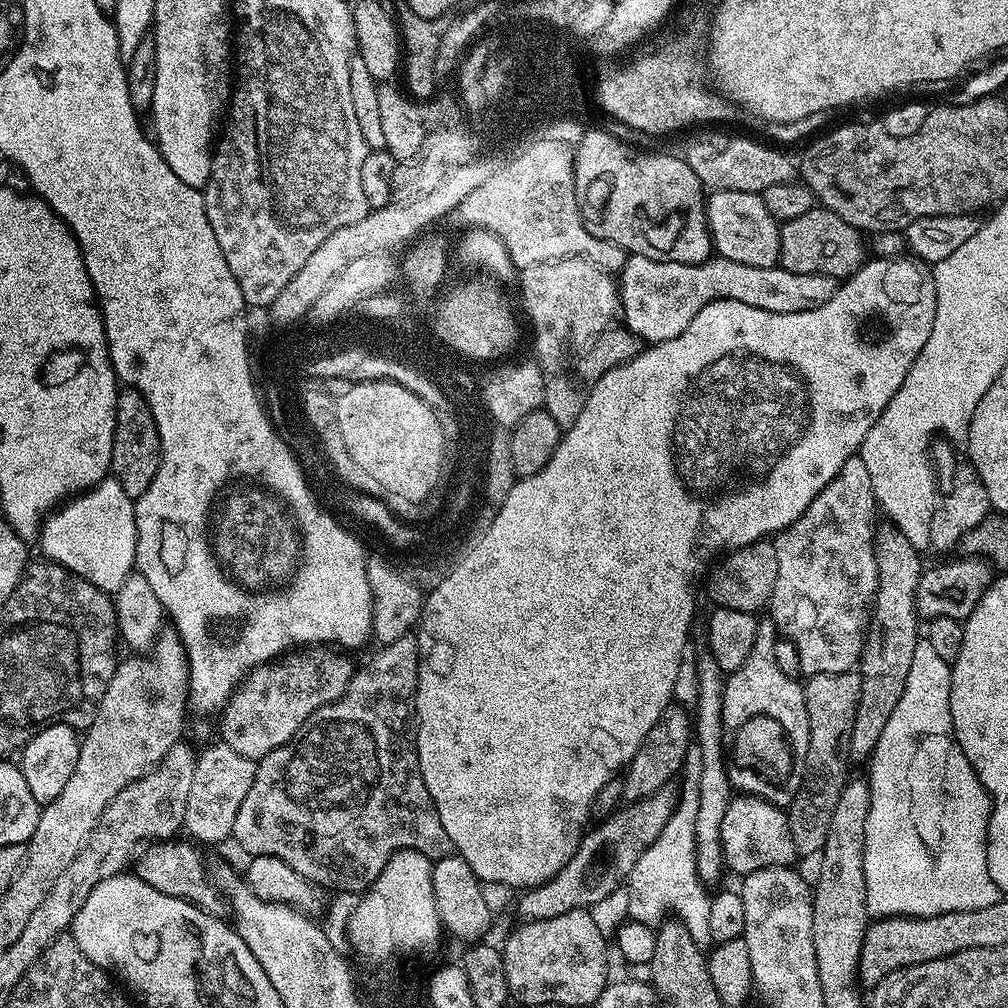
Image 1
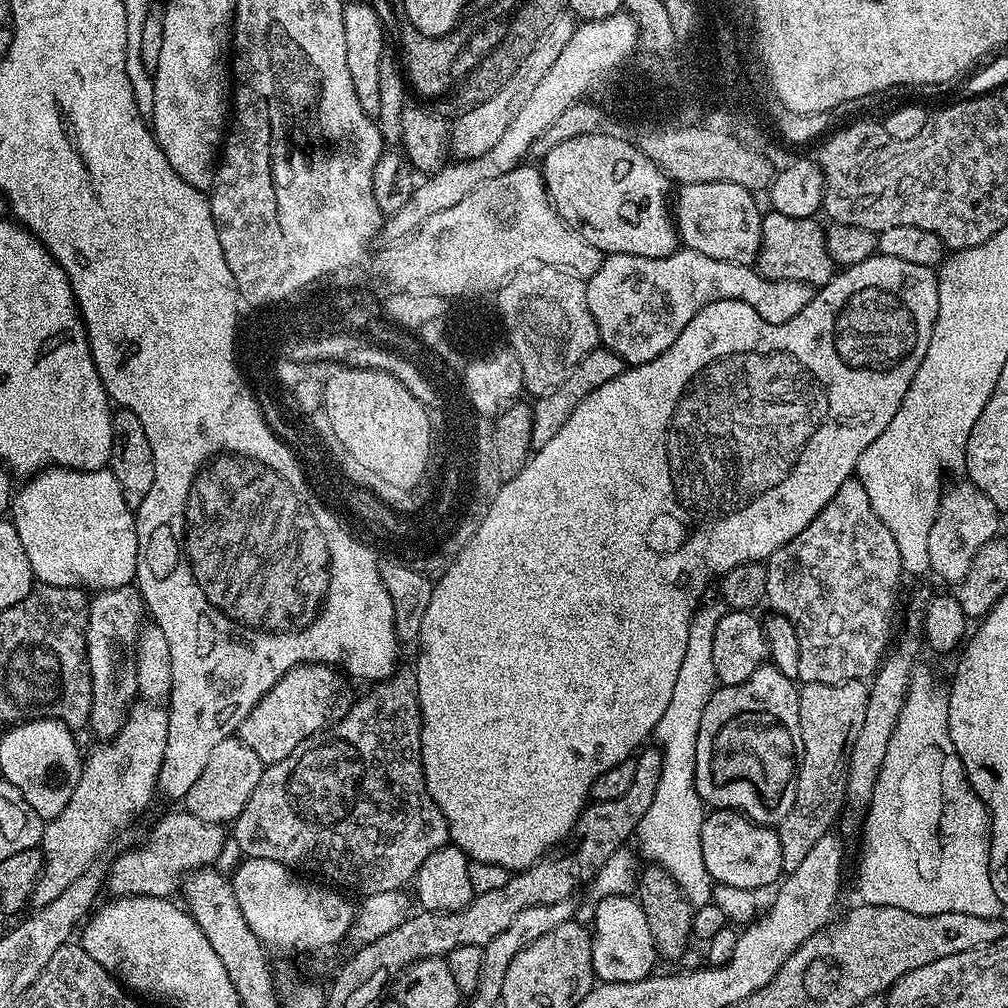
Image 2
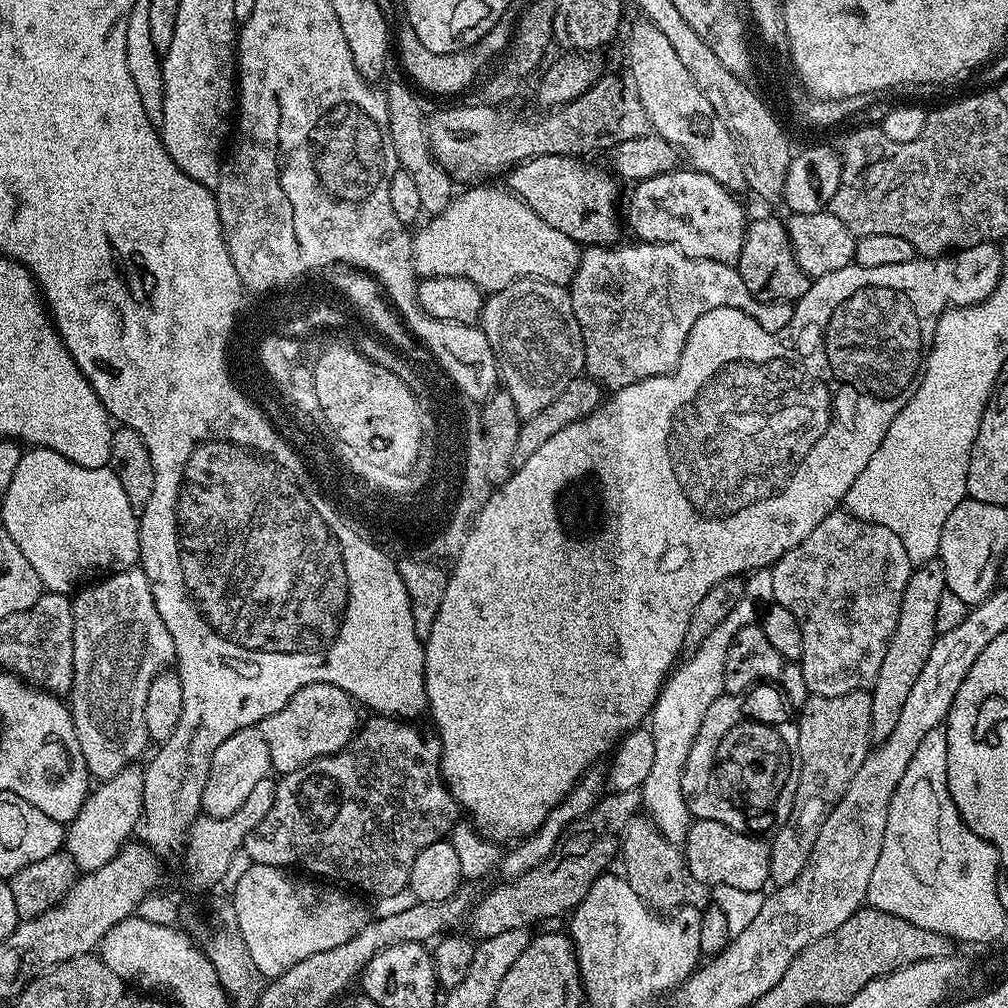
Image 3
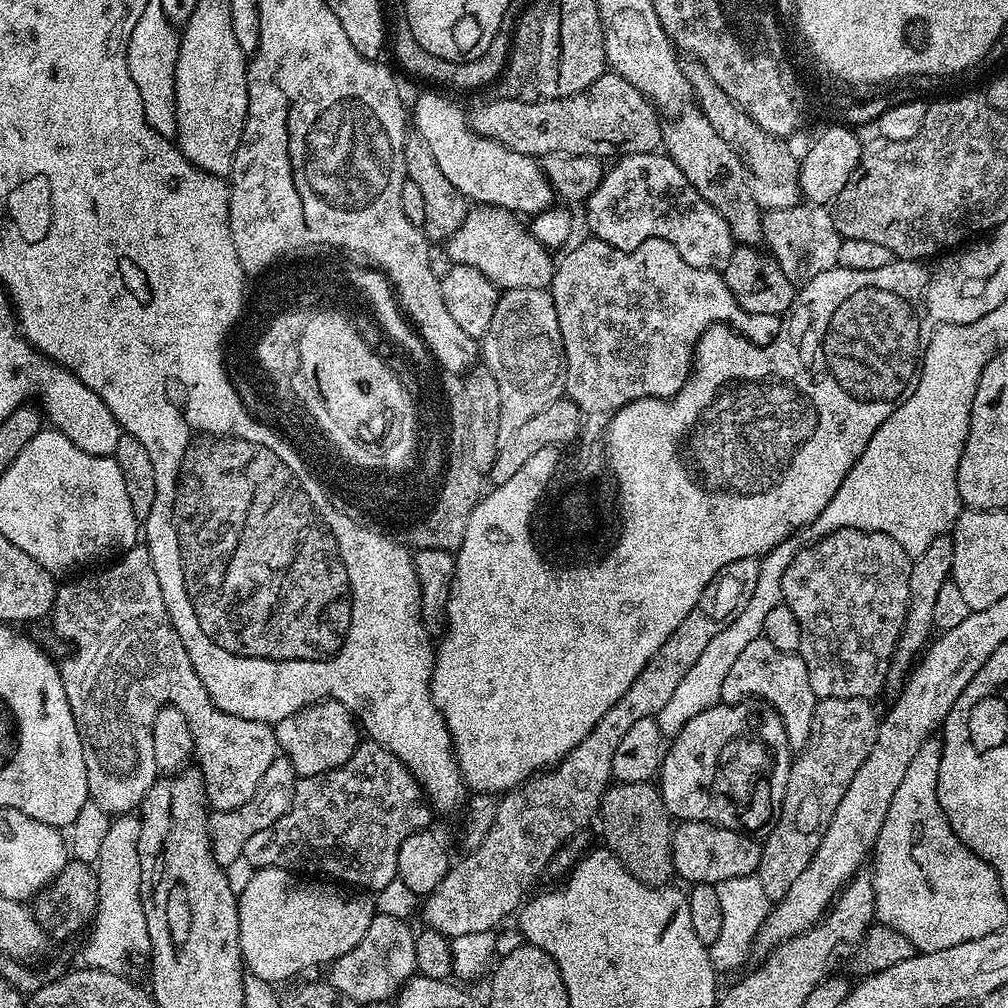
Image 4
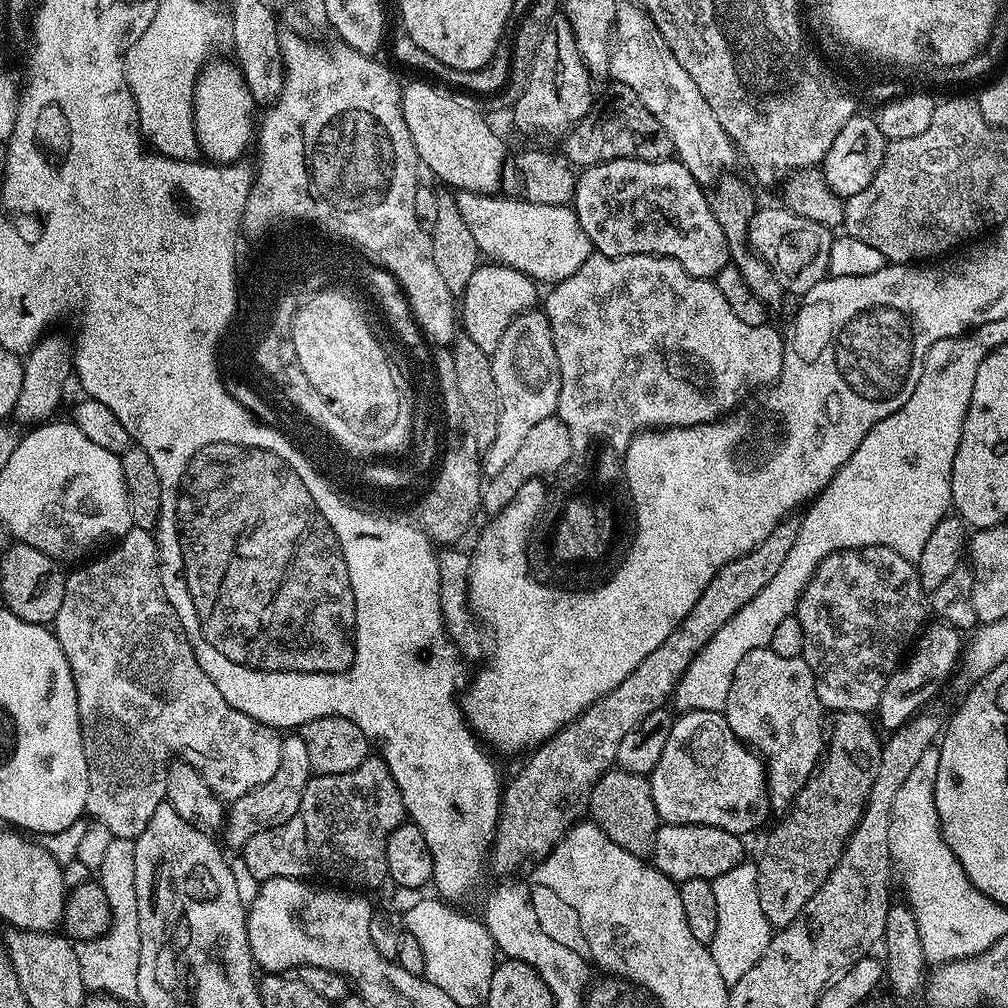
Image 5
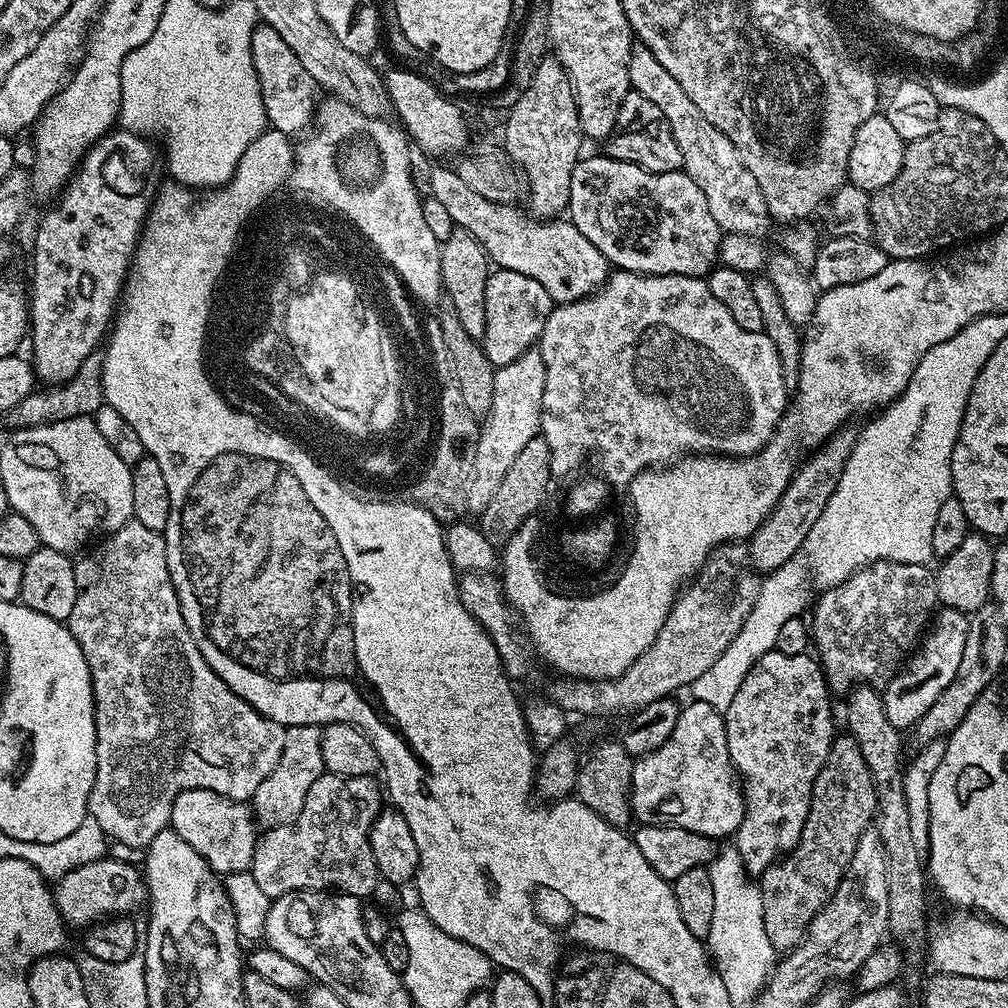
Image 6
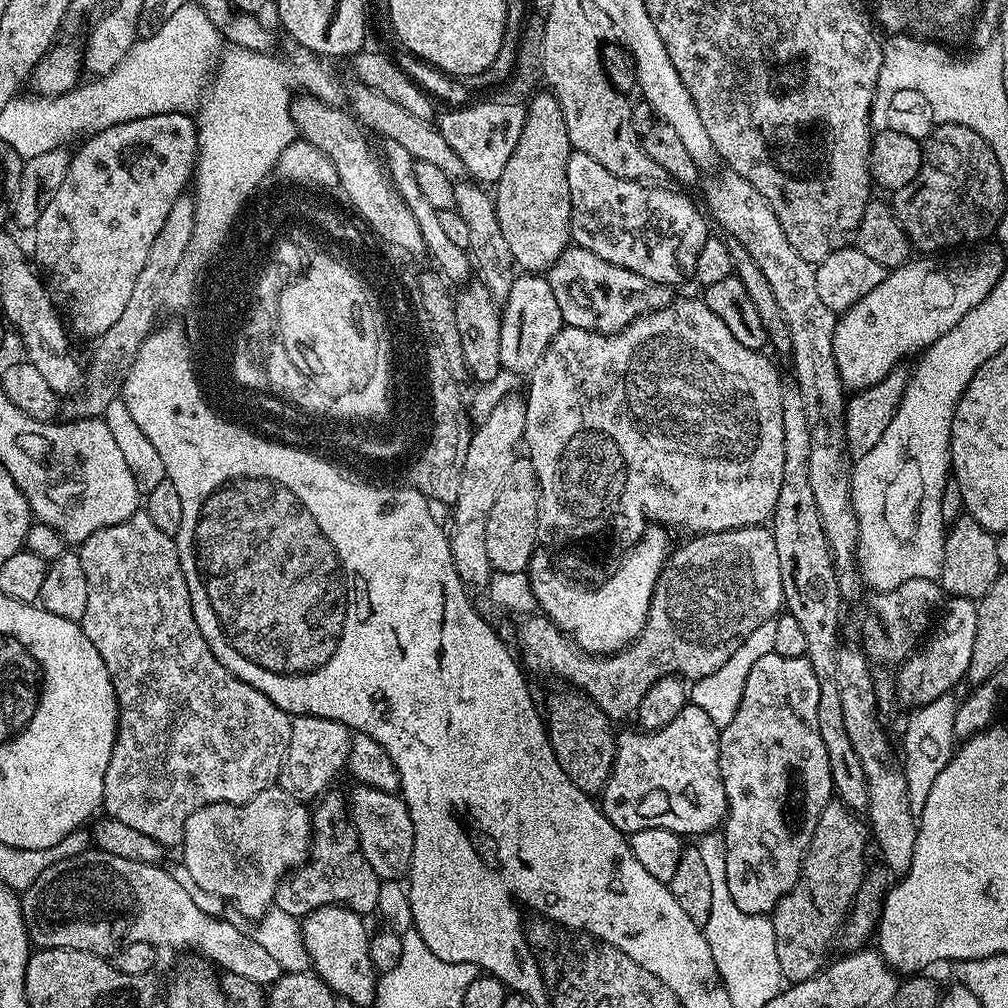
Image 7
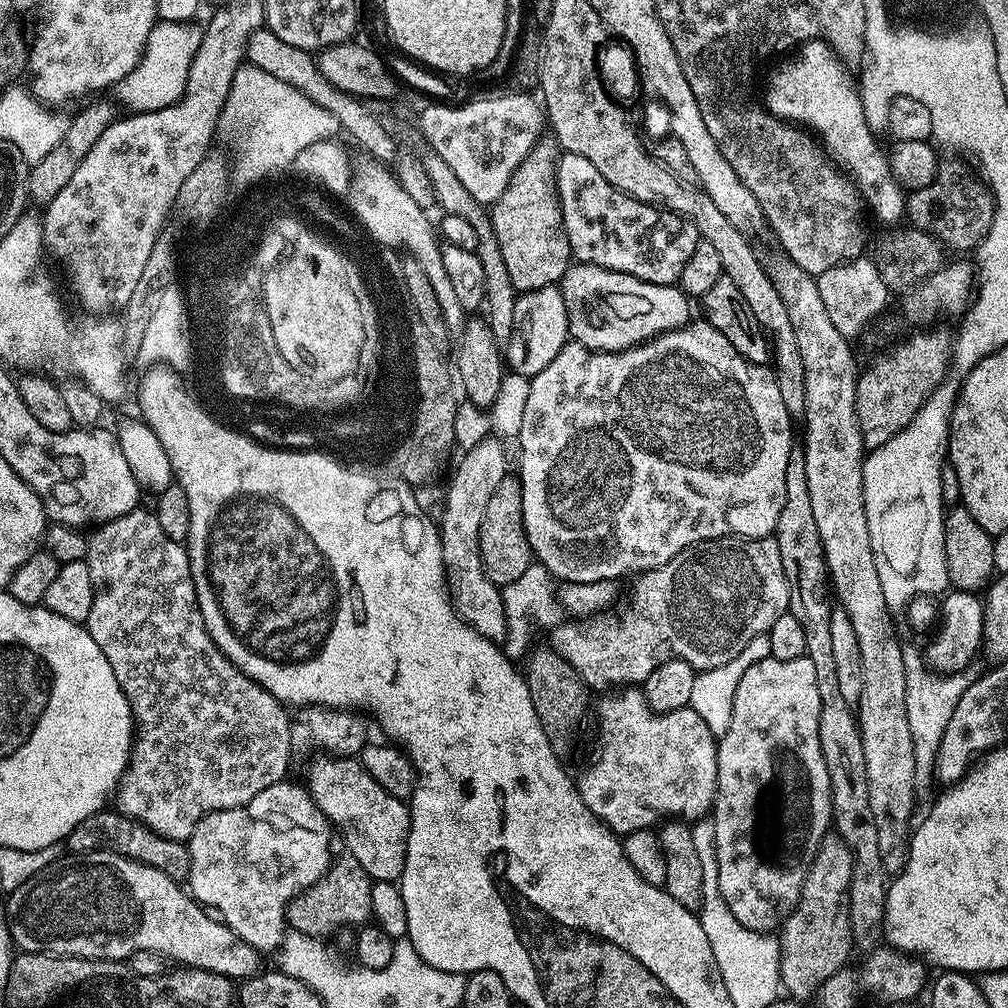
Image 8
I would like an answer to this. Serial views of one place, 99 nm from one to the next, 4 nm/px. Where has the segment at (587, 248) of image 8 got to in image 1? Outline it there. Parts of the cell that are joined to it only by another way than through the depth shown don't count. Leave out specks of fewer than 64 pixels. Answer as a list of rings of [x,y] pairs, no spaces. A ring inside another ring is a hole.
[[[722,190],[712,192],[706,200],[708,214],[708,232],[712,235],[712,246],[715,255],[721,260],[742,262],[742,266],[762,266],[774,268],[780,263],[780,224],[766,210],[763,195],[742,190]]]

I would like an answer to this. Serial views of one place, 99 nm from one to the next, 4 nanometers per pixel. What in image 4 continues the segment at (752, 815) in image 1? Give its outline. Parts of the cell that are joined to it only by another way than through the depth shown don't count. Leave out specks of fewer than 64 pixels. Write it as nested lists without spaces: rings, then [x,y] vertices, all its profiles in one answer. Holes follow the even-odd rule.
[[[686,820],[672,830],[672,871],[689,885],[718,885],[730,878],[753,875],[760,866],[761,847],[761,841],[747,832],[735,832],[705,820]]]

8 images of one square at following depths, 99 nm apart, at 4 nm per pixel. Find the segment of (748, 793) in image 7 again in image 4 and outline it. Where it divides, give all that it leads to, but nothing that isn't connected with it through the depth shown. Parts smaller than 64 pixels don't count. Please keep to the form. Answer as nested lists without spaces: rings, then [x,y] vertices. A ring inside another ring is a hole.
[[[765,638],[750,642],[750,646],[738,654],[738,659],[734,661],[734,666],[730,666],[722,682],[720,699],[725,704],[743,704],[753,700],[775,708],[776,713],[784,717],[788,745],[794,750],[803,749],[810,738],[817,699],[814,690],[810,690],[810,674],[806,662],[795,652],[784,653],[778,650]]]

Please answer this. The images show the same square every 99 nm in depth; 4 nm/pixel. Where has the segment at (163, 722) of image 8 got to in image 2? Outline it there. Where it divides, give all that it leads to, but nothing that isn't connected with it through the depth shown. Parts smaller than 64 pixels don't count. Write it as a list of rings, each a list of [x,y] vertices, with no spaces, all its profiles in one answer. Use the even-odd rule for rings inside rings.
[[[132,584],[96,592],[88,605],[86,650],[92,679],[92,709],[88,723],[90,732],[101,736],[101,741],[107,742],[120,732],[130,705],[137,699],[136,639],[145,620],[144,597],[140,589]],[[229,738],[220,744],[214,754],[210,754],[210,762],[206,762],[206,770],[202,777],[202,786],[194,792],[194,811],[202,822],[231,825],[242,814],[250,794],[254,794],[254,786],[262,778],[266,765],[238,738]]]

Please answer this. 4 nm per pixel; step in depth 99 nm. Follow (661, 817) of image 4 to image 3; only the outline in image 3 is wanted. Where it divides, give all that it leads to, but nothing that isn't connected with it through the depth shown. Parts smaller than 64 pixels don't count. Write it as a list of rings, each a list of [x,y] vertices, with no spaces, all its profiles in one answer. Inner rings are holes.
[[[644,814],[633,816],[620,838],[618,864],[621,864],[624,880],[653,910],[675,910],[689,899],[689,874],[684,863],[684,853],[673,841],[668,840],[656,828],[656,823]]]

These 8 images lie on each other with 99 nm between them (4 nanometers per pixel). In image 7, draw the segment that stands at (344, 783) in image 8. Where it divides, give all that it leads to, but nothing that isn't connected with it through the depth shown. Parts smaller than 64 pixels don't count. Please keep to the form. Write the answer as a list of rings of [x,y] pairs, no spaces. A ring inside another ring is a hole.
[[[353,787],[350,796],[350,819],[356,830],[356,843],[364,863],[369,864],[383,880],[407,877],[414,854],[414,822],[410,822],[408,807],[399,795],[377,788]]]

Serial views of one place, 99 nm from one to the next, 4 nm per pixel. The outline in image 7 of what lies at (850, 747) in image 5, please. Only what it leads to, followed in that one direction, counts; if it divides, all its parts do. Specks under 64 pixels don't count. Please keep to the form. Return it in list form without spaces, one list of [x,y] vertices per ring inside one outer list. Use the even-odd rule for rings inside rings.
[[[829,802],[818,818],[818,826],[814,830],[814,838],[808,847],[804,859],[804,867],[800,869],[798,882],[788,893],[776,903],[776,908],[770,913],[774,926],[774,942],[778,950],[778,966],[783,979],[792,984],[801,984],[812,976],[818,975],[825,967],[823,952],[832,944],[832,939],[843,929],[850,916],[852,902],[856,892],[865,878],[864,851],[870,848],[870,832],[865,821],[852,809],[839,802]]]

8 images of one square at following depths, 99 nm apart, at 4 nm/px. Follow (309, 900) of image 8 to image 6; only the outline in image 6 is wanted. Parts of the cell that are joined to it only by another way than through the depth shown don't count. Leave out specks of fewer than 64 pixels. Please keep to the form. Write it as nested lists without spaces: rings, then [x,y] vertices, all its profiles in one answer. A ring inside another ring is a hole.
[[[325,774],[310,786],[306,802],[291,824],[278,824],[259,837],[251,873],[258,890],[270,898],[297,890],[339,890],[359,898],[371,897],[381,874],[368,845],[368,832],[382,811],[382,784],[370,776],[347,778]]]

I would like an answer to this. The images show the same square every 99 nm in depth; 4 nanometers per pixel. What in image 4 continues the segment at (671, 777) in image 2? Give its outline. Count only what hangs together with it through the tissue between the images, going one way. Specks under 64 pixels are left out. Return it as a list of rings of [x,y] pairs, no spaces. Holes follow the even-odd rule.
[[[796,538],[784,540],[778,546],[770,549],[760,560],[758,582],[754,585],[754,594],[750,594],[750,602],[746,602],[746,610],[742,610],[742,614],[735,616],[725,628],[718,630],[718,634],[714,634],[714,638],[710,638],[710,643],[707,644],[706,650],[702,650],[698,662],[694,662],[694,666],[690,666],[686,678],[682,678],[682,682],[678,682],[678,690],[674,690],[674,694],[667,700],[666,706],[662,706],[662,710],[657,714],[656,721],[665,738],[677,736],[682,730],[682,726],[686,726],[686,722],[690,722],[690,718],[694,718],[694,714],[702,714],[702,710],[721,703],[722,682],[726,679],[730,666],[734,666],[738,654],[742,654],[742,650],[746,650],[746,646],[750,646],[750,642],[763,637],[763,623],[766,614],[782,603],[782,574],[802,547],[801,541],[798,541],[799,539]]]

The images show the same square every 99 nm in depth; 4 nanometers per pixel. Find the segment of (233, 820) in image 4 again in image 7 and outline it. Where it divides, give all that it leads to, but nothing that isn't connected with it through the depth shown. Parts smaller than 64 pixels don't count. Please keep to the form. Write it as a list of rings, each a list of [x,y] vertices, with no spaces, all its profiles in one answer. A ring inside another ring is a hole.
[[[309,715],[295,717],[290,726],[290,742],[286,746],[280,767],[278,786],[293,800],[315,801],[321,794],[329,791],[328,783],[339,772],[345,771],[352,737],[353,733],[349,728],[337,720]]]

